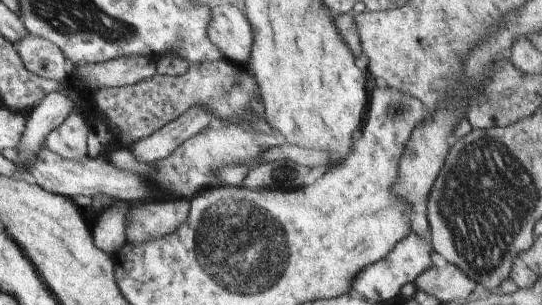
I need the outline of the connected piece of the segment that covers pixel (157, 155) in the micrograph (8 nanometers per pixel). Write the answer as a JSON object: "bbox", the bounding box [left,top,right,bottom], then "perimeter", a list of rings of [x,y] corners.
{"bbox":[129,107,215,163],"perimeter":[[[191,107],[172,122],[168,122],[156,132],[135,142],[129,149],[133,157],[141,163],[159,162],[169,157],[177,147],[199,133],[215,118],[205,107]]]}

